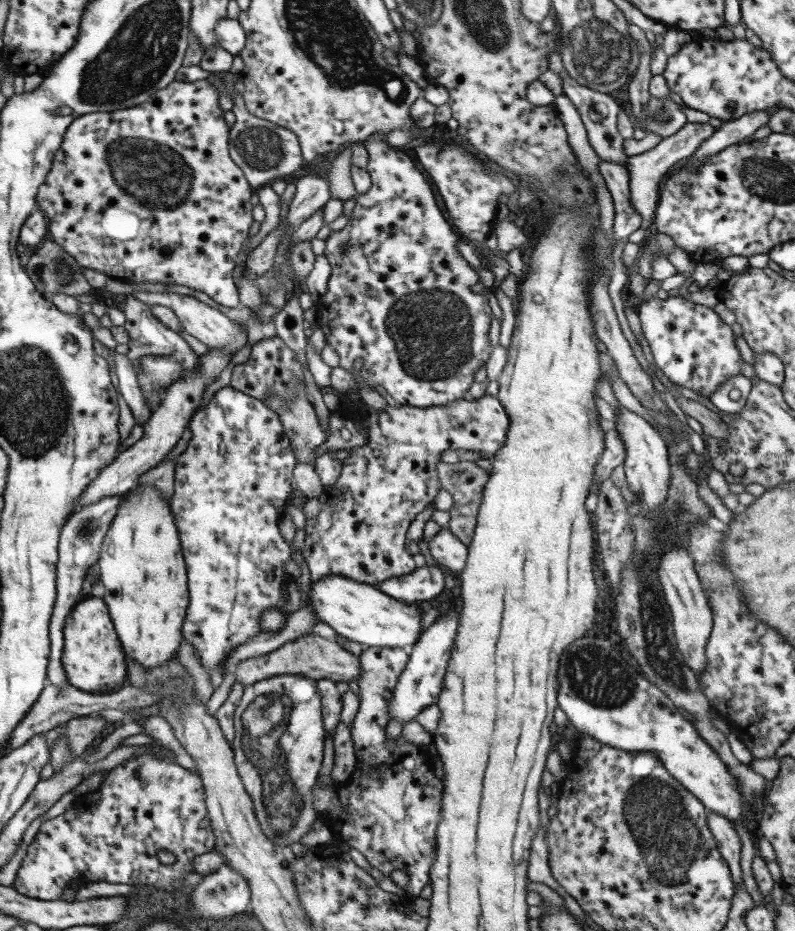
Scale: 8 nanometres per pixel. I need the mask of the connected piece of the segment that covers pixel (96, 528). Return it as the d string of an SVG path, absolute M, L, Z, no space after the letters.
M132 490L125 494L116 494L116 496L102 498L102 500L94 502L94 504L90 504L90 506L80 506L78 512L71 514L66 524L62 527L58 543L57 596L49 625L51 653L47 672L47 681L53 686L56 686L60 691L64 691L69 686L68 679L66 679L66 671L64 671L61 661L64 646L63 631L66 618L73 610L77 599L83 592L83 584L87 573L94 564L98 563L104 535L108 533L108 529L112 526L114 515L116 515L116 511L118 511L122 499L124 499L126 495L130 495L130 493L132 493Z

